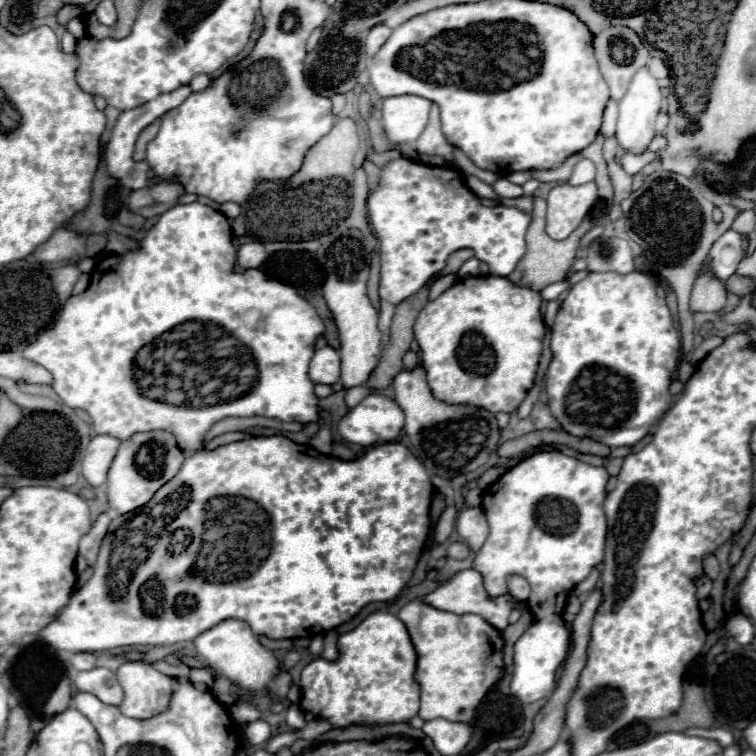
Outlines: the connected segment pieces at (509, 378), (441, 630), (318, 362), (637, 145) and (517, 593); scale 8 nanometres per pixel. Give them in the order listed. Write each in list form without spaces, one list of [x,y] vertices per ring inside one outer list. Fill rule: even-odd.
[[[494,275],[460,279],[440,297],[430,301],[416,319],[414,335],[420,345],[422,365],[426,367],[428,385],[434,397],[446,403],[484,407],[492,413],[516,411],[534,383],[542,353],[542,339],[546,331],[540,315],[540,303],[542,297],[538,291],[518,287],[510,279]]]
[[[422,599],[406,603],[398,617],[404,621],[418,653],[416,681],[420,683],[420,717],[470,721],[478,703],[502,675],[502,635],[478,615],[456,615],[434,609]]]
[[[326,345],[314,351],[310,361],[310,379],[314,383],[334,385],[340,379],[340,355],[334,347]]]
[[[646,67],[640,69],[634,75],[626,95],[620,99],[620,115],[618,115],[616,139],[618,139],[618,145],[620,145],[622,151],[634,153],[634,155],[640,155],[640,153],[648,151],[648,145],[656,135],[654,121],[656,121],[656,115],[660,111],[660,101],[662,101],[662,93],[660,93],[660,87],[658,87],[658,79],[654,79],[654,75]]]
[[[510,575],[508,577],[508,591],[518,599],[518,601],[526,601],[530,595],[530,585],[524,577],[520,575]]]

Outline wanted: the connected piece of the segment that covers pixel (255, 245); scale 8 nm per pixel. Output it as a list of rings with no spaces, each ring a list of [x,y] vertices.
[[[258,241],[244,243],[244,245],[240,245],[240,249],[238,249],[238,265],[240,265],[242,269],[260,267],[266,257],[268,257],[268,253],[266,253],[264,245],[258,243]]]

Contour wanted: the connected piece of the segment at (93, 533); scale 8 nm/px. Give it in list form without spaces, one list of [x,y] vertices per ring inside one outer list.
[[[102,513],[102,515],[96,519],[96,523],[92,525],[92,529],[90,529],[90,531],[82,537],[82,541],[80,541],[80,555],[86,559],[88,567],[92,567],[94,561],[96,561],[96,555],[98,555],[98,549],[100,549],[100,545],[102,545],[102,539],[104,539],[104,535],[106,535],[108,523],[110,523],[108,513]]]

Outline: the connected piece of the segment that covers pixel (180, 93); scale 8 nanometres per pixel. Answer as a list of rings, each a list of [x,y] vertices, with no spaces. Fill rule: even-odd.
[[[182,85],[178,87],[176,91],[172,93],[166,93],[166,95],[160,95],[148,103],[144,103],[142,107],[136,107],[136,109],[130,109],[130,111],[124,111],[120,113],[112,133],[110,133],[110,139],[106,143],[106,153],[104,153],[104,159],[106,159],[106,171],[110,177],[118,179],[124,187],[128,189],[144,189],[148,185],[148,163],[146,161],[134,161],[132,159],[132,153],[134,153],[134,143],[140,135],[140,131],[144,127],[148,127],[152,121],[156,121],[158,117],[162,117],[164,113],[168,113],[170,109],[176,109],[188,95],[190,95],[190,87],[188,85]]]

